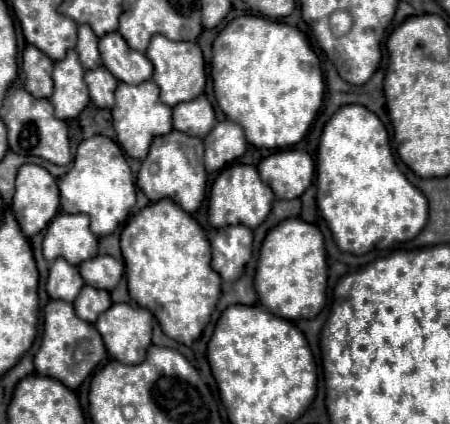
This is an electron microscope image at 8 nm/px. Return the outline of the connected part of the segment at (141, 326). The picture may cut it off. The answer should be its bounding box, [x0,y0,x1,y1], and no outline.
[95,303,153,363]

